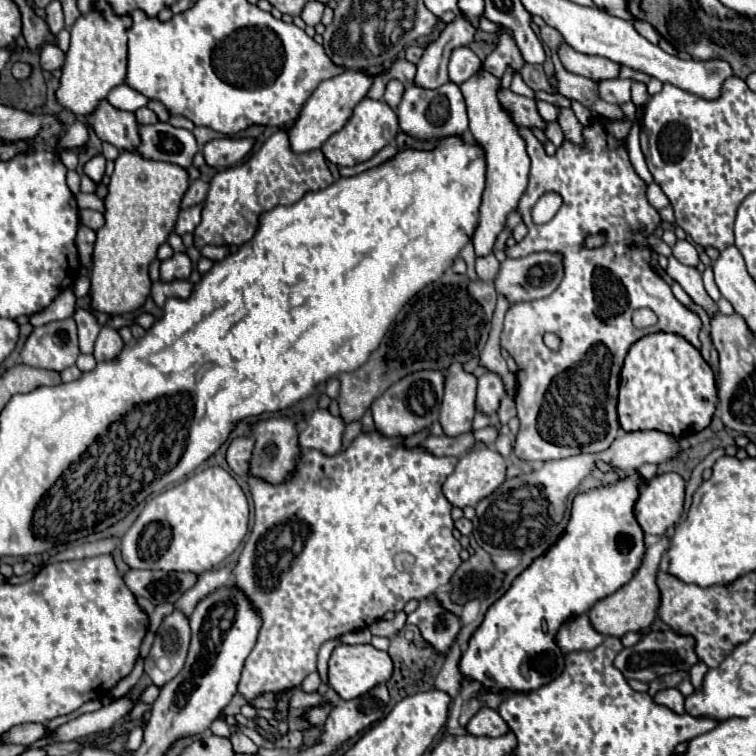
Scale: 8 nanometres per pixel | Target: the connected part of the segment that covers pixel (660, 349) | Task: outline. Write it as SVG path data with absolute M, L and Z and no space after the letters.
M655 332L639 338L629 348L621 372L617 406L623 430L661 430L673 436L687 436L709 426L717 402L713 368L683 336Z

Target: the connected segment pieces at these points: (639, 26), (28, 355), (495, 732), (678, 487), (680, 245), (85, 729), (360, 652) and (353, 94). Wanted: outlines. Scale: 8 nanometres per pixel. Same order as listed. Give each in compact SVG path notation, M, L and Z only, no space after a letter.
M633 20L633 26L635 26L635 30L643 36L643 38L647 38L649 42L653 42L653 44L657 44L659 42L659 32L651 26L651 24L645 24L645 20Z
M73 318L33 328L21 350L21 362L47 370L65 370L79 356L77 324Z
M481 708L465 726L465 730L473 736L503 736L509 732L507 722L499 716L499 712L493 712L491 708Z
M659 474L641 488L635 504L635 518L645 534L665 534L683 514L685 480L675 474Z
M677 240L677 244L673 246L673 256L685 264L685 266L697 266L699 264L699 256L697 256L697 250L691 242L687 240Z
M113 700L109 704L105 704L101 710L91 712L91 714L83 714L67 724L61 726L61 736L57 736L57 740L79 740L97 732L105 732L109 730L115 722L119 722L131 708L131 700Z
M339 644L335 646L331 658L329 658L329 684L343 700L353 700L369 692L371 688L385 684L393 674L393 660L387 652L377 650L373 644L361 644L361 646L349 646Z
M349 70L349 72L343 72L341 76L323 80L319 84L317 92L313 92L313 96L305 102L299 118L287 130L291 150L295 154L303 154L303 152L311 152L311 150L321 148L323 142L331 134L339 132L345 126L345 122L353 114L353 108L365 98L367 90L371 88L371 82L373 82L373 78L369 74L365 74L365 72L359 72L359 70Z

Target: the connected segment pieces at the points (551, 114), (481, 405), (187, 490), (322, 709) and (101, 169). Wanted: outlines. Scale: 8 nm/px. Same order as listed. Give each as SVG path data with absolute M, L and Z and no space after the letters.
M535 100L537 102L537 110L539 110L539 114L541 114L541 118L545 120L545 122L555 122L557 120L557 108L553 106L553 104L549 104L549 102L543 102L543 100Z
M485 372L479 378L479 386L477 386L477 410L493 416L499 408L503 394L505 394L505 386L501 376L495 372Z
M211 466L149 500L121 540L121 556L129 568L203 574L235 552L247 528L249 504L241 486L229 472Z
M313 706L311 710L309 710L309 714L307 714L307 718L309 718L309 722L313 724L313 726L319 726L319 724L323 724L323 720L327 718L327 712L331 710L331 706Z
M98 154L89 160L83 167L84 173L96 184L99 184L105 174L106 159L102 154Z

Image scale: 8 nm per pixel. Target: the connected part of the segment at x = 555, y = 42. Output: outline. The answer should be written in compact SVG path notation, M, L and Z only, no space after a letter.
M541 26L541 40L549 48L557 48L557 46L563 44L563 36L555 28L551 28L551 26Z

